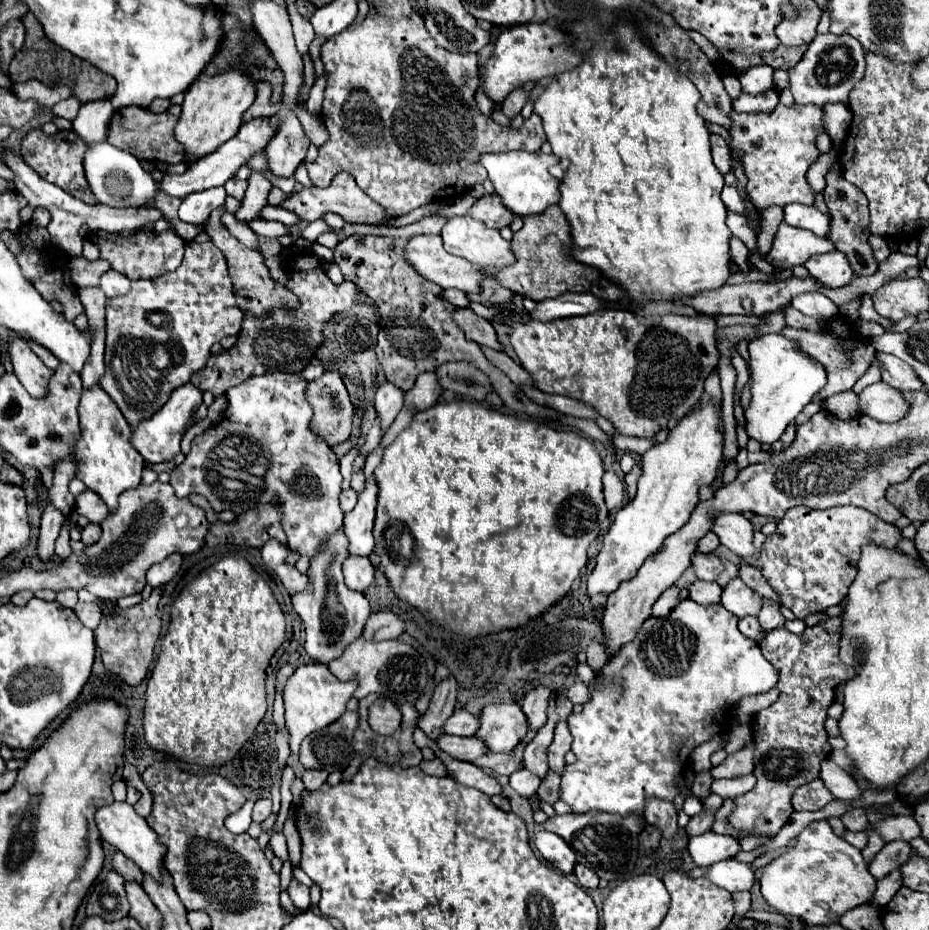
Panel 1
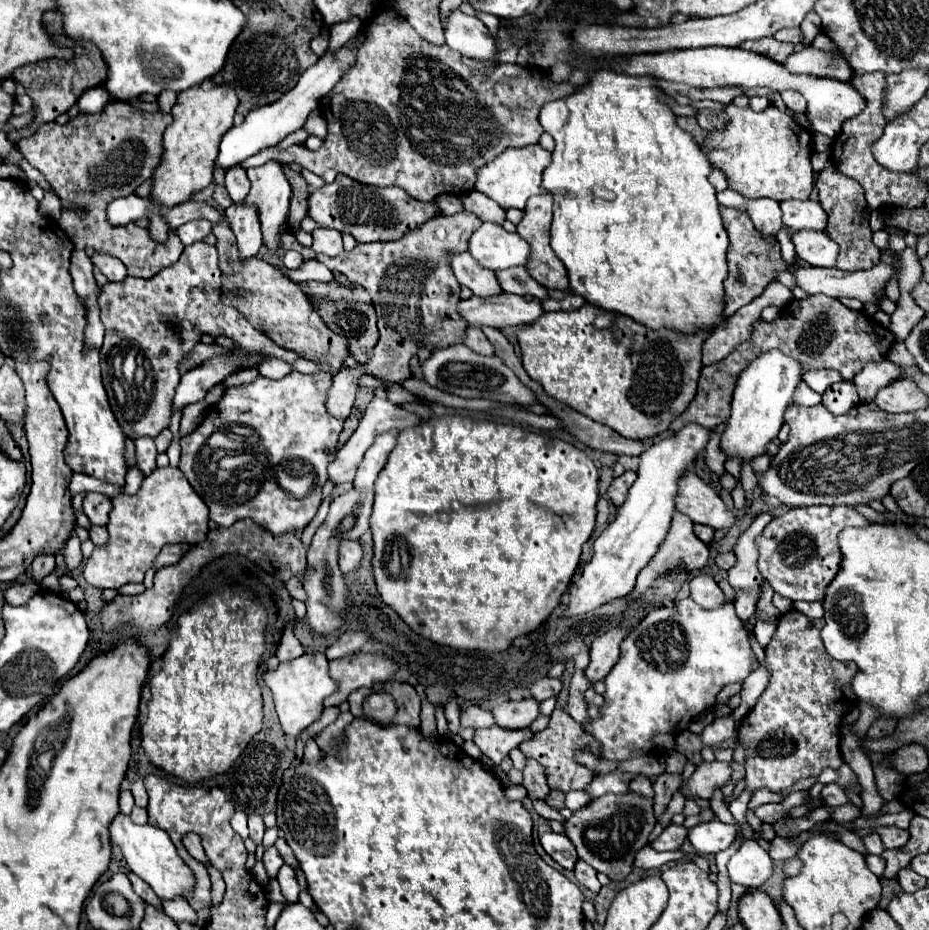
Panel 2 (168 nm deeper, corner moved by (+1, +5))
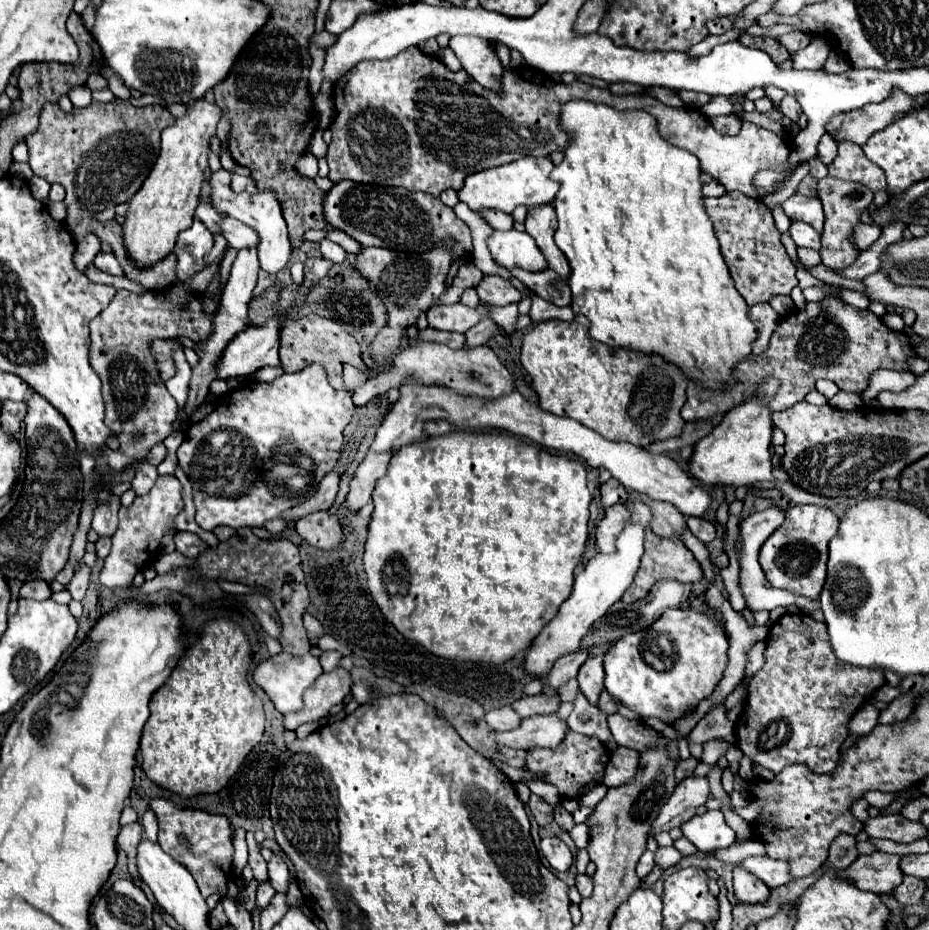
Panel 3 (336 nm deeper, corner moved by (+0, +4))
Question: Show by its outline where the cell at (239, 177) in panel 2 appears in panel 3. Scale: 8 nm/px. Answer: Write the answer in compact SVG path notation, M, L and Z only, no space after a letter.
M231 171L231 189L235 193L241 193L241 191L247 191L247 193L255 193L257 187L255 187L255 181L251 177L241 177L237 173Z

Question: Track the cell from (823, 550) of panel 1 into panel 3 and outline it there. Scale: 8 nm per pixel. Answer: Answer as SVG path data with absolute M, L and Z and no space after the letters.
M795 505L785 513L783 527L779 527L761 547L759 563L773 587L787 589L793 595L819 599L829 559L829 541L837 535L839 517L823 507Z

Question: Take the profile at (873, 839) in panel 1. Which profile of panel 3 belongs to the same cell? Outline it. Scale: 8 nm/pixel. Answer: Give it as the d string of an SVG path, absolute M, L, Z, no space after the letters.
M865 703L849 721L849 735L859 739L863 735L869 735L875 729L875 725L879 725L879 711L873 705Z

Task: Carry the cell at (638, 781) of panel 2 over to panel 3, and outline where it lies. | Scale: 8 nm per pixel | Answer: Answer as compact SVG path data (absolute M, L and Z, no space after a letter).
M617 747L615 751L611 751L611 759L607 763L603 783L607 787L619 787L633 781L639 769L639 757L641 755L637 751L627 747Z

